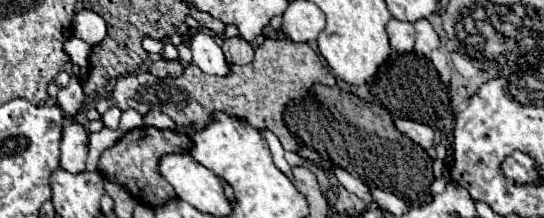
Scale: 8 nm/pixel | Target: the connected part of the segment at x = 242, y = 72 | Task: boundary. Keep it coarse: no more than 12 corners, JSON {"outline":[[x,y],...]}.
{"outline":[[265,39],[225,77],[117,79],[97,103],[155,109],[201,129],[221,109],[271,129],[287,151],[291,99],[336,78],[307,43]]}

